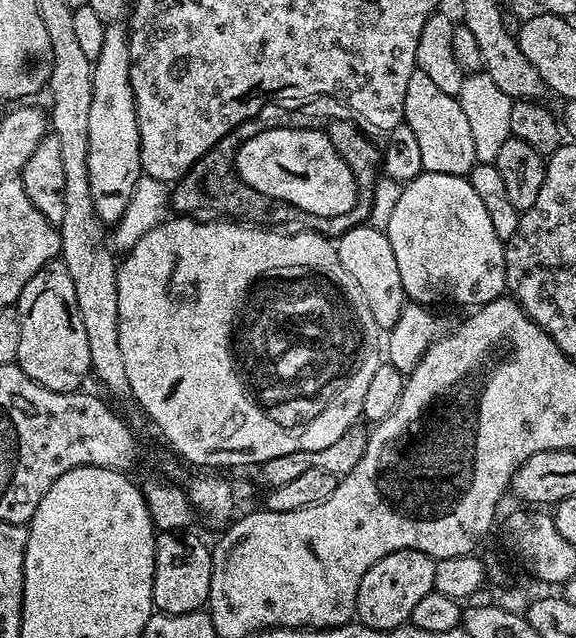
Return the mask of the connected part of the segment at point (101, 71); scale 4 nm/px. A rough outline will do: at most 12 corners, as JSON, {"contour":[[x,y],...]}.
{"contour":[[113,20],[92,59],[87,176],[116,224],[143,175],[129,32]]}

